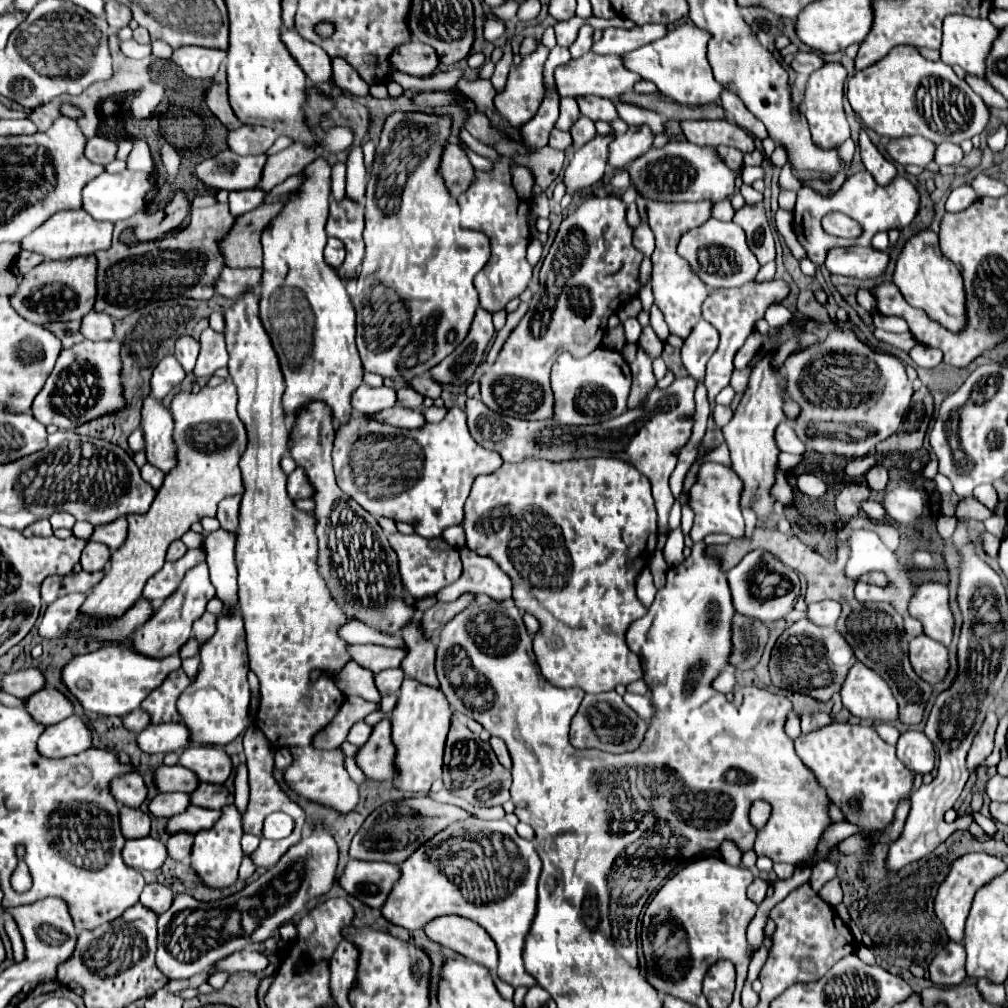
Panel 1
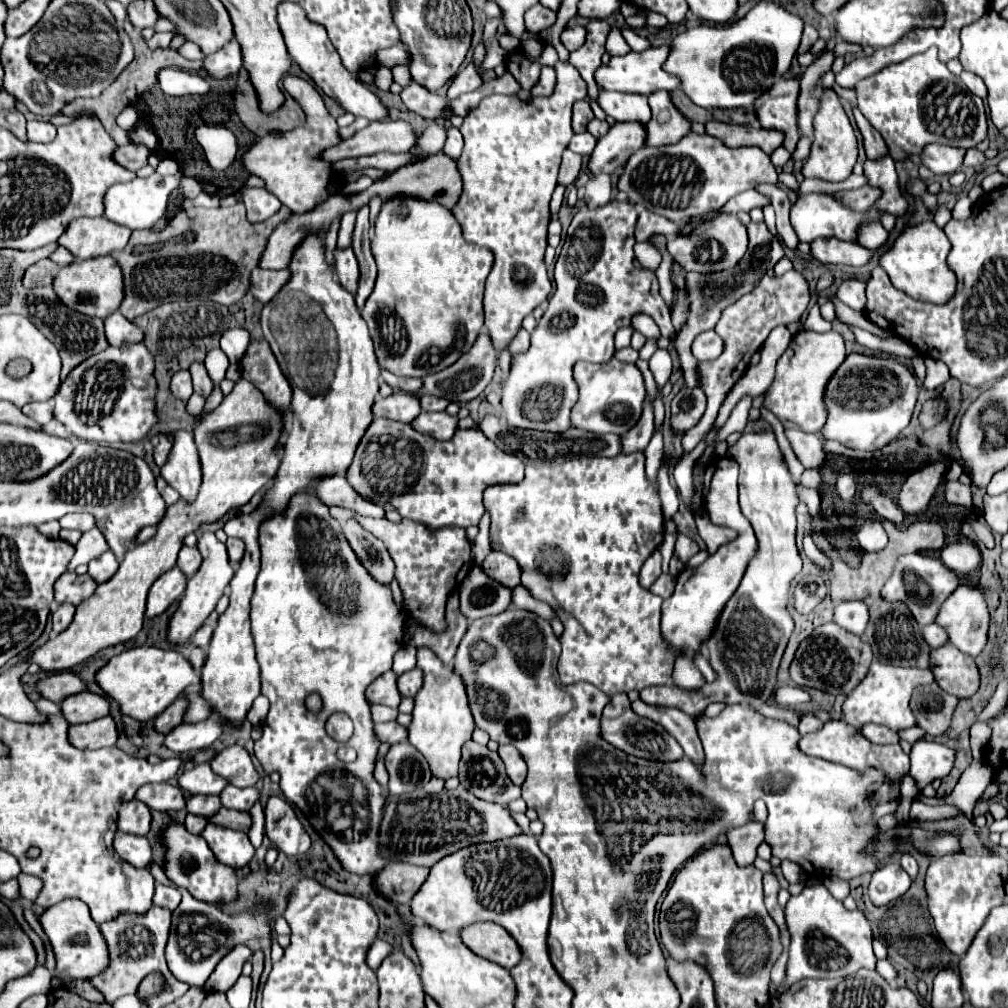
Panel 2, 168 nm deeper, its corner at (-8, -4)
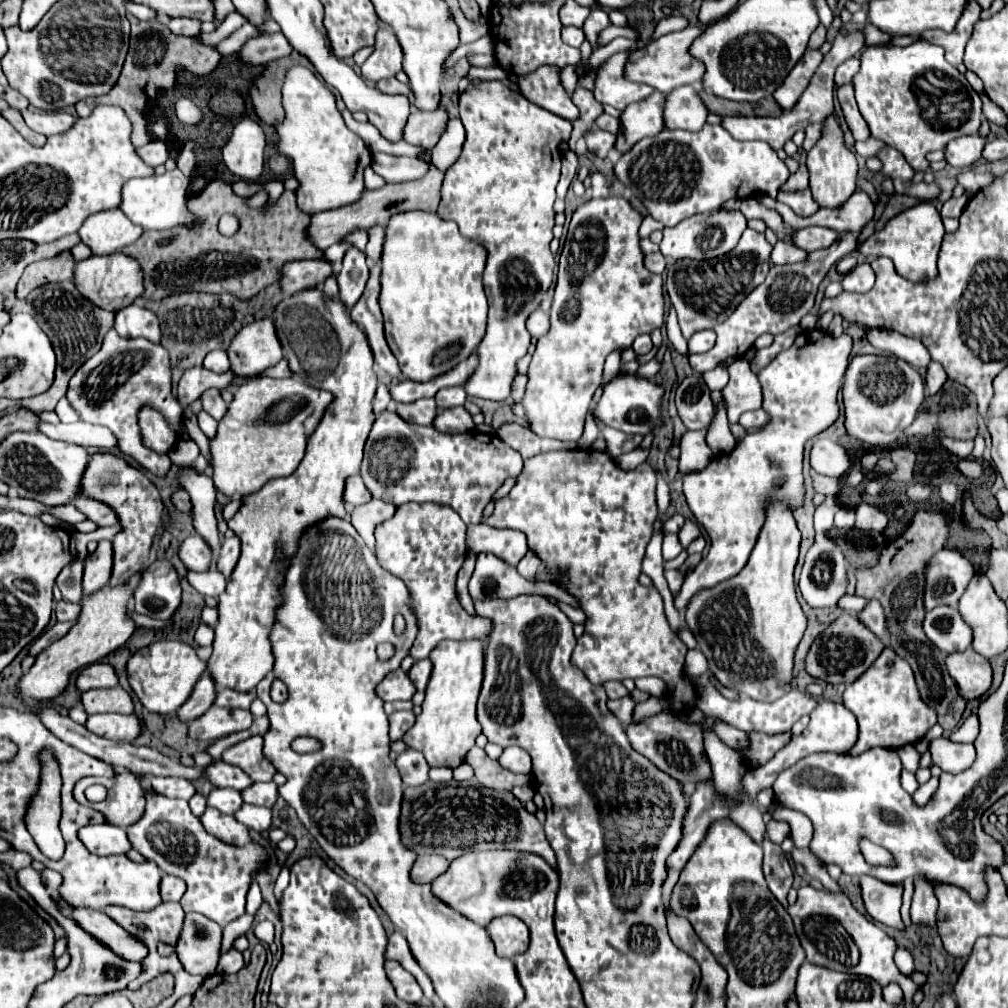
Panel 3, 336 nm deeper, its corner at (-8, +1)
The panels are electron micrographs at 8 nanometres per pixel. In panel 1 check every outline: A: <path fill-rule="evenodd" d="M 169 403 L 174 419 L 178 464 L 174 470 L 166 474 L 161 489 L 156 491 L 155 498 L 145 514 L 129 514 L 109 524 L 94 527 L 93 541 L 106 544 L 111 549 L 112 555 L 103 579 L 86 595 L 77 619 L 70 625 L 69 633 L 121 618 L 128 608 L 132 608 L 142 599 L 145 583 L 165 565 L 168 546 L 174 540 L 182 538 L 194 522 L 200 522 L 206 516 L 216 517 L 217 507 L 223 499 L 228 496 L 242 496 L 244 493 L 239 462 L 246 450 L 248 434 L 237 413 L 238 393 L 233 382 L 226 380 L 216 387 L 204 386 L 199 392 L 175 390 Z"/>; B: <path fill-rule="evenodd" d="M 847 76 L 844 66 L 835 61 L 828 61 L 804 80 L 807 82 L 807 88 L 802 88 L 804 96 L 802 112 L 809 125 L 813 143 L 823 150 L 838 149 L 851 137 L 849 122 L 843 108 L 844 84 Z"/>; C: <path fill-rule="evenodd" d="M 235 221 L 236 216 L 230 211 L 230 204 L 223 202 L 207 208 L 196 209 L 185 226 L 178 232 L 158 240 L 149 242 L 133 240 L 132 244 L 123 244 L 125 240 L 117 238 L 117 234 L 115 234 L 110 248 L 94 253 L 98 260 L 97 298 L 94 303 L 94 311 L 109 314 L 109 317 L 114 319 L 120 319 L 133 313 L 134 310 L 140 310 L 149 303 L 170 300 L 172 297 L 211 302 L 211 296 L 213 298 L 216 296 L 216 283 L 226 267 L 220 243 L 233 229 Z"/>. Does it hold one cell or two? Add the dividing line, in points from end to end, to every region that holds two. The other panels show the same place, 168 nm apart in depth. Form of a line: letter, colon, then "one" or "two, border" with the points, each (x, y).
A: two, border (126, 517), (128, 524), (126, 538), (121, 545), (112, 551)
B: one
C: one

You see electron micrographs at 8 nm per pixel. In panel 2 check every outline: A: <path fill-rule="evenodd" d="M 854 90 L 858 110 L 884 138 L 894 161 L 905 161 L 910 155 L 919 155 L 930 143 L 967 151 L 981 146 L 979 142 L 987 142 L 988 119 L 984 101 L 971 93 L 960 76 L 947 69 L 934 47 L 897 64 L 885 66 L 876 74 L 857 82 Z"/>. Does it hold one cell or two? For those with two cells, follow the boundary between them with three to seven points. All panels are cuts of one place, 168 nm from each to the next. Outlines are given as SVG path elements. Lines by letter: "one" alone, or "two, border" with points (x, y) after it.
A: one

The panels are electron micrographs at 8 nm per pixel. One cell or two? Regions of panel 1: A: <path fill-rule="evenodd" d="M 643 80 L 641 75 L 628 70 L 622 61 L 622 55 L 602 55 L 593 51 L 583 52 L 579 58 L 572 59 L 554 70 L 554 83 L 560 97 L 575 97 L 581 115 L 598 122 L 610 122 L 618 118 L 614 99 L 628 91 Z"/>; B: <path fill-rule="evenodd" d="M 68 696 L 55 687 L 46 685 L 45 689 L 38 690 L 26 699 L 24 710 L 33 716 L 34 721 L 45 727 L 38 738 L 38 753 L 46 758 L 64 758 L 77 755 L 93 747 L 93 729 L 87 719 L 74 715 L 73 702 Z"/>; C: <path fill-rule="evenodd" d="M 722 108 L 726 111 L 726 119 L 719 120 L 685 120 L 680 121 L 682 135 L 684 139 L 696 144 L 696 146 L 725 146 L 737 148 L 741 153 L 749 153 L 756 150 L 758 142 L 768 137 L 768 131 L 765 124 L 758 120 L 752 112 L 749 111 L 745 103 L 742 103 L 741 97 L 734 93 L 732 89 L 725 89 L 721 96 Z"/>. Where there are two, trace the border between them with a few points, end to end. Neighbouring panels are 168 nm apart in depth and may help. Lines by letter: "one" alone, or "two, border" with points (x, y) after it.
A: two, border (576, 99), (580, 95), (592, 94), (612, 100)
B: two, border (73, 715), (59, 721), (45, 727)
C: two, border (728, 117), (745, 129), (757, 142)

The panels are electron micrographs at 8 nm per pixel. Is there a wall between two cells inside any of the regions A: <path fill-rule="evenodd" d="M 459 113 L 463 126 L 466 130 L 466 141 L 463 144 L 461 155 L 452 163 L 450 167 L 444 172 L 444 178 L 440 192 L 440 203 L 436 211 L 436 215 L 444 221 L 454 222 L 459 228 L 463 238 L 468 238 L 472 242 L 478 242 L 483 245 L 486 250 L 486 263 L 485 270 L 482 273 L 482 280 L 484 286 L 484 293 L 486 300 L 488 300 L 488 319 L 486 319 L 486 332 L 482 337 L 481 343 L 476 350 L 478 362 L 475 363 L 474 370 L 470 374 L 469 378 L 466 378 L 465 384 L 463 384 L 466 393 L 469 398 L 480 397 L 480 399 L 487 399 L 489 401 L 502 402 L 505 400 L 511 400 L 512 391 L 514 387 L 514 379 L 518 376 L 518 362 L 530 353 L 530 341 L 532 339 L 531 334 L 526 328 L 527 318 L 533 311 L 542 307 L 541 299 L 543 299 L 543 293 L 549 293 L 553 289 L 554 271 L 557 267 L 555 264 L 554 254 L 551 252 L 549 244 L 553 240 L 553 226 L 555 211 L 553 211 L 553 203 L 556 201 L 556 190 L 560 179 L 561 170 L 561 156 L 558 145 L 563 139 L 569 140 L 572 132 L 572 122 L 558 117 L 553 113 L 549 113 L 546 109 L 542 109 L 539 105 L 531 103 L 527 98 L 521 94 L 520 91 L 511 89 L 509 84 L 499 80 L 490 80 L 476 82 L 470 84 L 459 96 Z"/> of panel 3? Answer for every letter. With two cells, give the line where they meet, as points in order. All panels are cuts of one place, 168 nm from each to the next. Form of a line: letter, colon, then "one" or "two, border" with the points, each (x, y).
A: one

